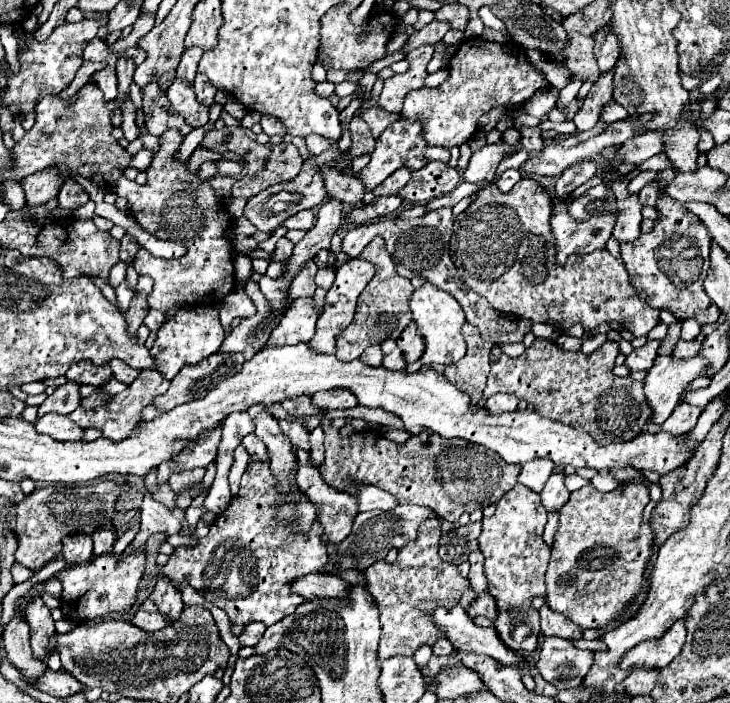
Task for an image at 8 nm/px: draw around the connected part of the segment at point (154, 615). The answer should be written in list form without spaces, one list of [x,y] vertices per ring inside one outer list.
[[[147,598],[147,600],[137,608],[137,612],[131,616],[131,624],[135,624],[137,628],[141,628],[141,630],[145,630],[145,632],[155,632],[155,630],[165,628],[165,626],[169,624],[169,620],[163,618],[163,616],[157,612],[155,604]]]

